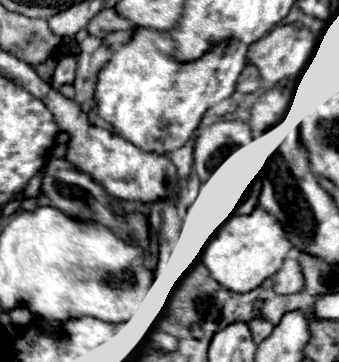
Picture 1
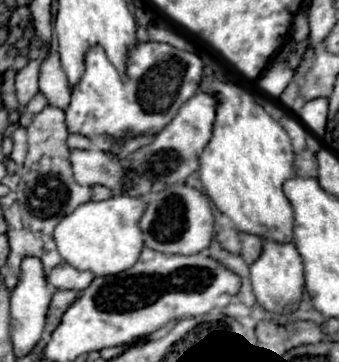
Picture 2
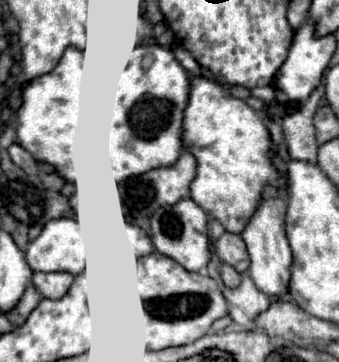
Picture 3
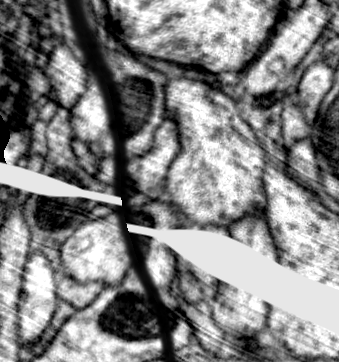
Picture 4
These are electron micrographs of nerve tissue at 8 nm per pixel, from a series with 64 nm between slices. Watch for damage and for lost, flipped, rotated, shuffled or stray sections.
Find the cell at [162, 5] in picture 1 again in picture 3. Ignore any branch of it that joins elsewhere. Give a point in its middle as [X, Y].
[331, 156]

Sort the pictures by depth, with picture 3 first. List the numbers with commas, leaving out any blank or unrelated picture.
3, 4, 2, 1

